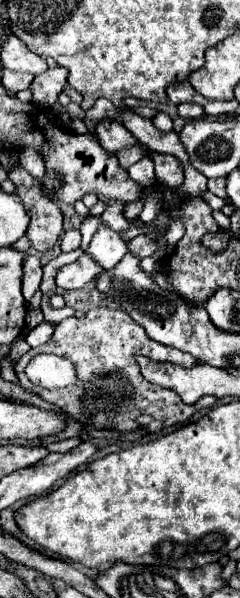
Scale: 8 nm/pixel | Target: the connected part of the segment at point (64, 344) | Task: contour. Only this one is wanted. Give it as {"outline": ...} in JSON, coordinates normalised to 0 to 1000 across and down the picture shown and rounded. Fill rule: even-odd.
{"outline":[[[392,515],[350,532],[317,532],[317,528],[275,532],[250,542],[233,542],[217,565],[183,579],[133,582],[133,589],[142,595],[167,589],[217,589],[283,599],[317,615],[325,635],[300,649],[258,649],[258,652],[158,649],[150,642],[117,642],[100,612],[83,602],[83,609],[67,612],[67,625],[92,645],[142,652],[142,659],[242,679],[333,709],[400,719],[450,716],[483,722],[550,722],[550,716],[608,716],[617,722],[658,722],[783,702],[817,686],[900,672],[900,666],[883,669],[850,666],[825,676],[783,679],[708,649],[642,645],[633,639],[600,635],[600,629],[583,625],[567,595],[608,595],[650,605],[717,605],[775,615],[817,612],[825,602],[808,595],[783,595],[783,589],[750,589],[733,582],[700,582],[683,575],[650,575],[642,569],[617,569],[600,548],[583,548],[508,518]]]}

